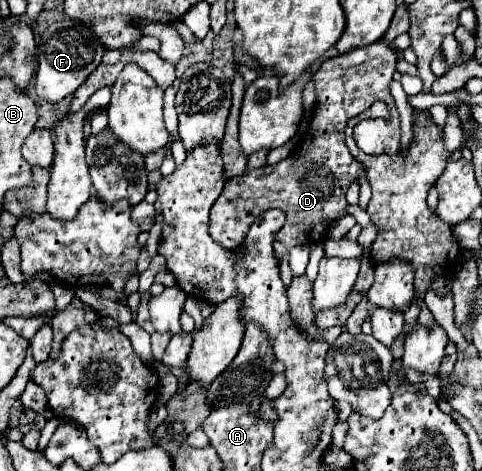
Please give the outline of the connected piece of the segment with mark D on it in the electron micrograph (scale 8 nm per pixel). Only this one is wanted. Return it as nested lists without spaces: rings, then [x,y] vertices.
[[[381,40],[325,60],[321,68],[313,74],[317,104],[311,120],[311,130],[305,136],[303,144],[279,164],[249,170],[243,176],[237,176],[225,184],[221,196],[211,208],[211,238],[223,248],[235,250],[241,244],[241,230],[249,230],[253,218],[257,218],[269,208],[279,208],[285,212],[287,220],[273,242],[275,258],[283,260],[285,256],[289,256],[289,250],[293,246],[321,242],[331,222],[347,214],[345,192],[365,172],[365,166],[351,156],[345,144],[343,130],[347,126],[347,120],[367,110],[373,102],[382,101],[388,107],[396,107],[389,92],[395,62],[397,52]]]

